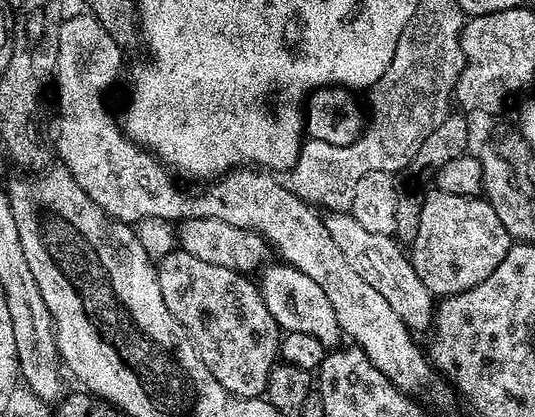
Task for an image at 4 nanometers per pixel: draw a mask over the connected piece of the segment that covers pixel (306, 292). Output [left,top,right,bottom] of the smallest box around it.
[259,261,343,349]

